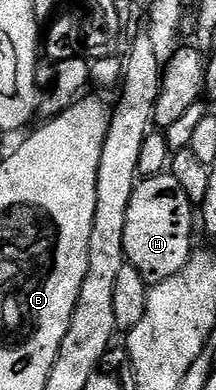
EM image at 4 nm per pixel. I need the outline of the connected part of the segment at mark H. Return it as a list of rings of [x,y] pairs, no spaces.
[[[167,171],[155,177],[144,177],[139,180],[132,191],[132,203],[128,203],[128,223],[124,223],[124,251],[129,265],[136,267],[140,275],[151,286],[164,279],[172,279],[184,263],[188,263],[194,241],[194,225],[196,229],[196,209],[184,195],[184,187],[176,183],[174,174]]]

